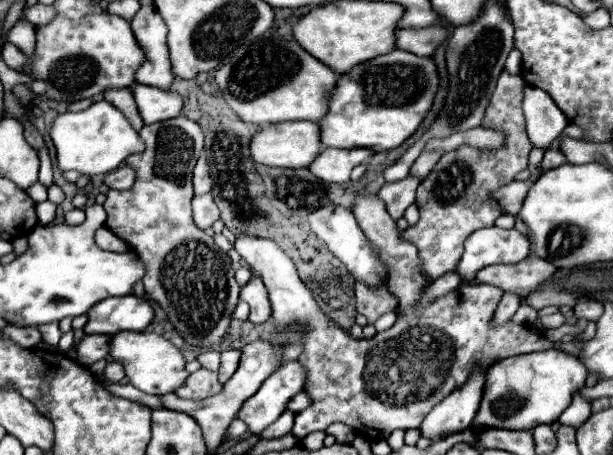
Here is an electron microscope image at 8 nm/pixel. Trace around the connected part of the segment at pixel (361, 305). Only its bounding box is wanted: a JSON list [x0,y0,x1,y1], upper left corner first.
[356,282,398,324]

